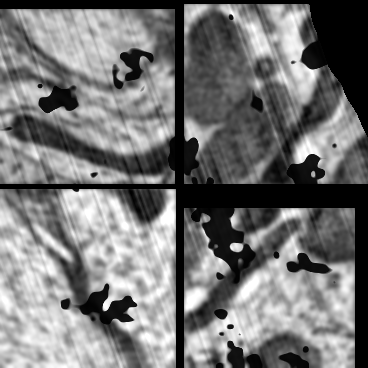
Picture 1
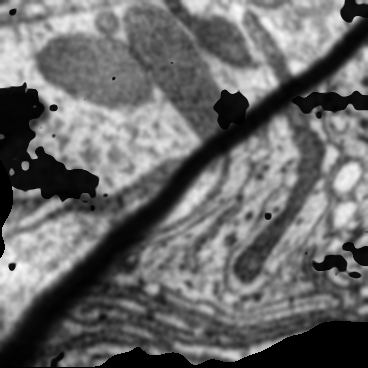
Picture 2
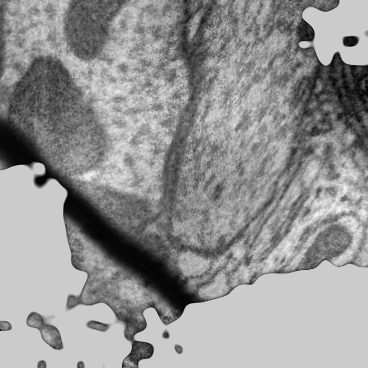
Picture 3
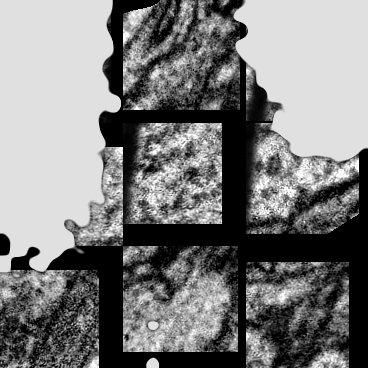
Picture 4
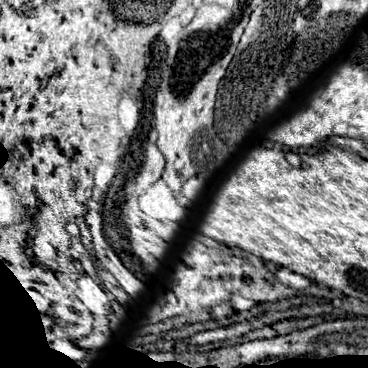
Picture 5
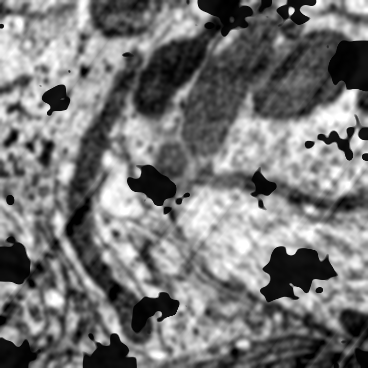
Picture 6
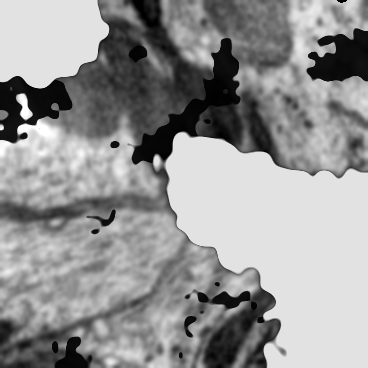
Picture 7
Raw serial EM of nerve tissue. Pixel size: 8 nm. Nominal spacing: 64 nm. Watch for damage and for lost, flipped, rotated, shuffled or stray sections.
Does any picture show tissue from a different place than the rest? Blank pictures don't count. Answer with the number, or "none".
4

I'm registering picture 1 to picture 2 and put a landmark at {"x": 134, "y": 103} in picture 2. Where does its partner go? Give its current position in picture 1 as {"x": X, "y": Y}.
{"x": 190, "y": 115}

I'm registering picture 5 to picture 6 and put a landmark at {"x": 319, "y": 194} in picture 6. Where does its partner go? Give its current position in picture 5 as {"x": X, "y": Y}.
{"x": 301, "y": 142}

